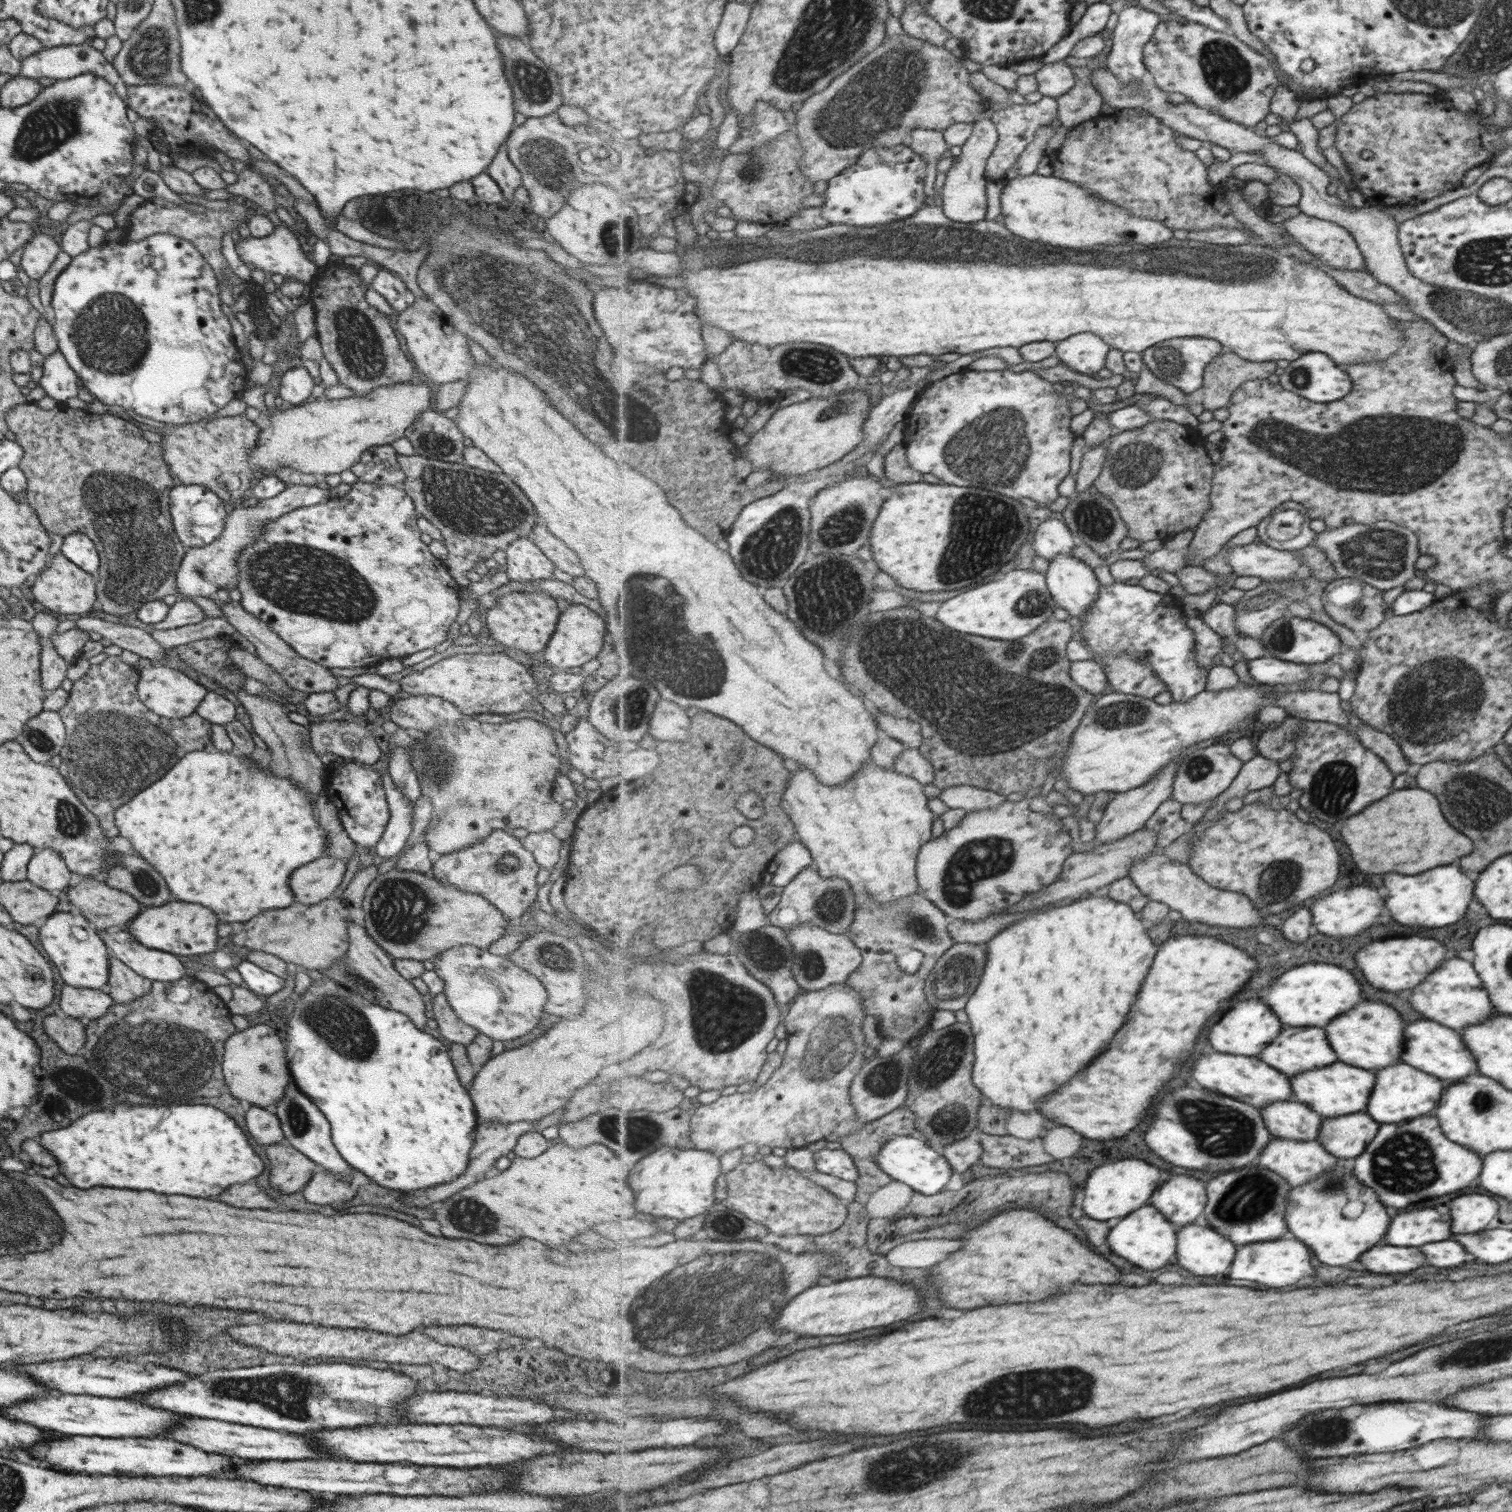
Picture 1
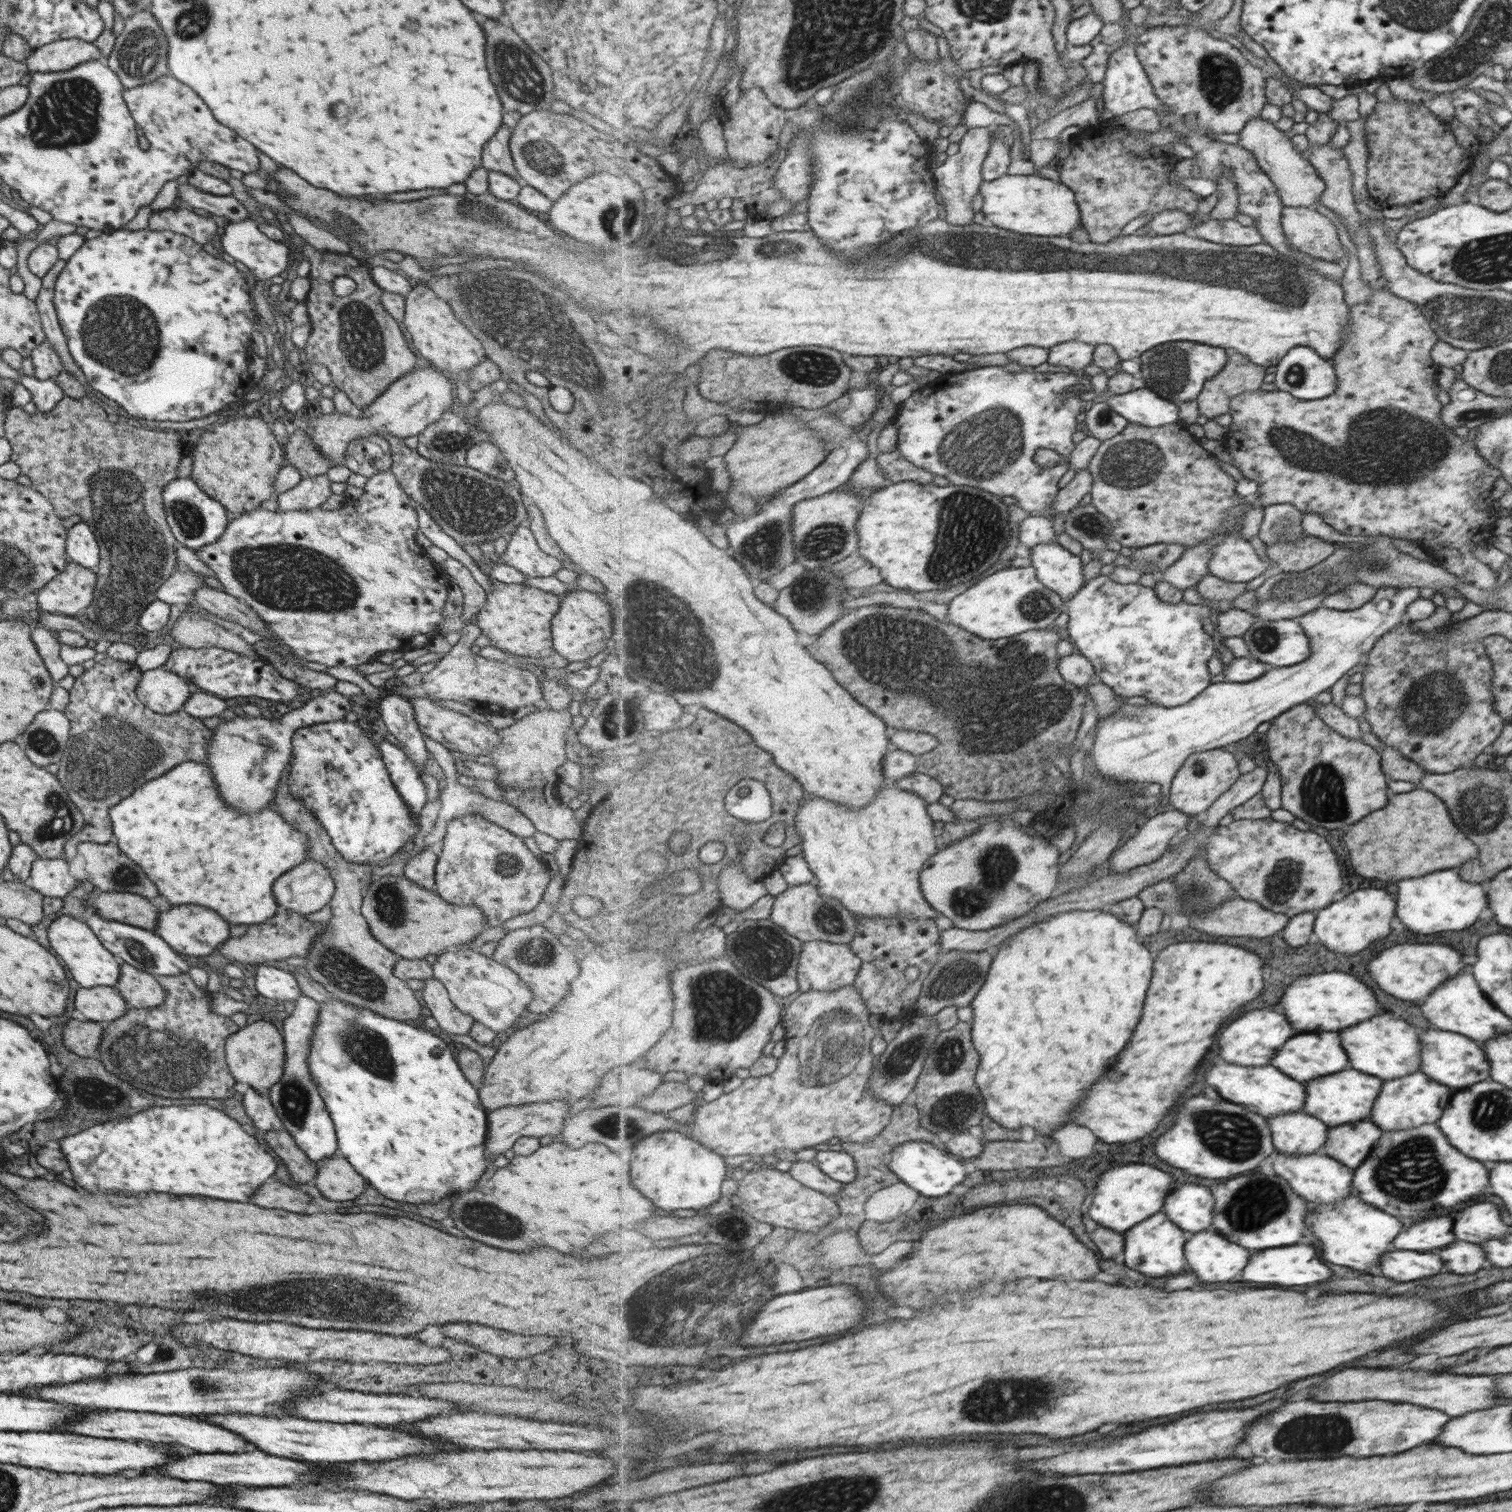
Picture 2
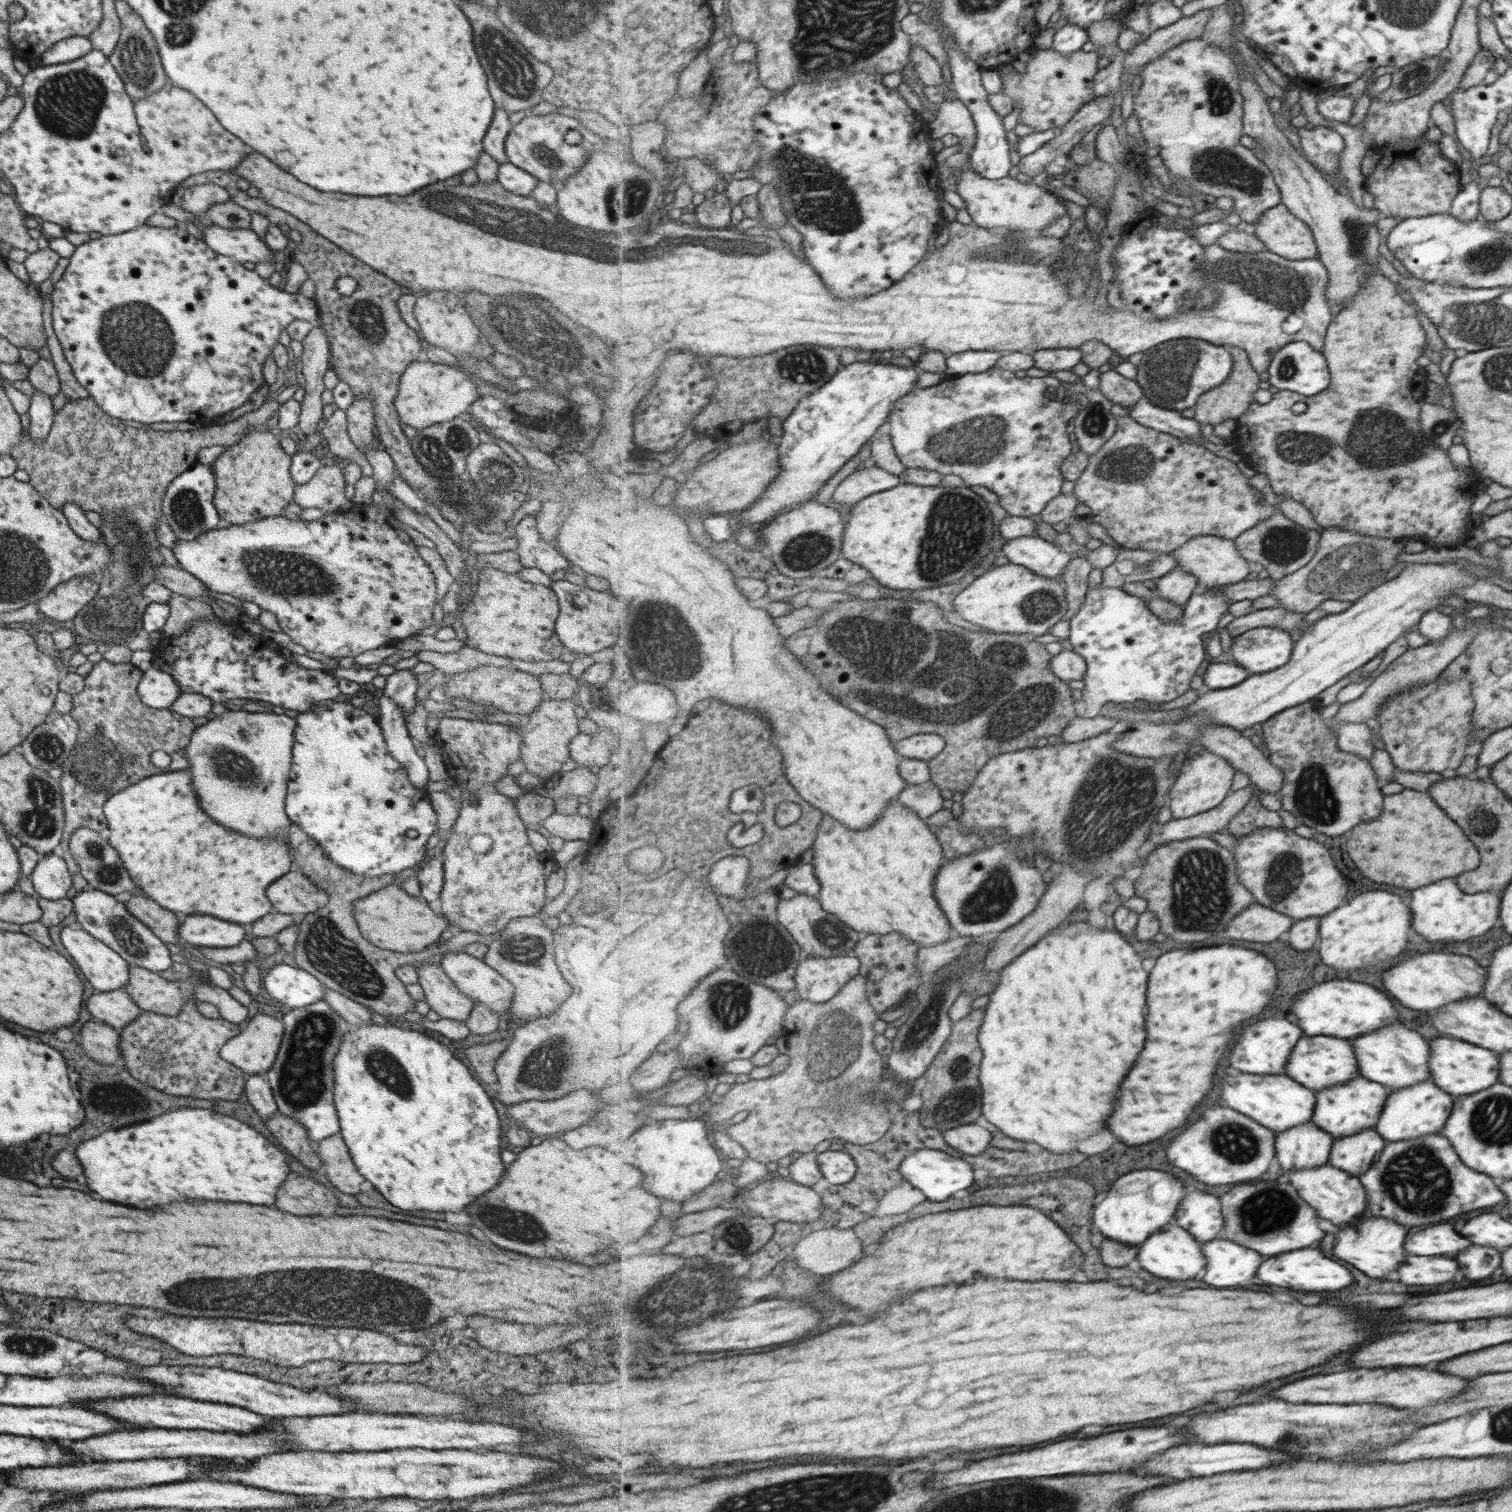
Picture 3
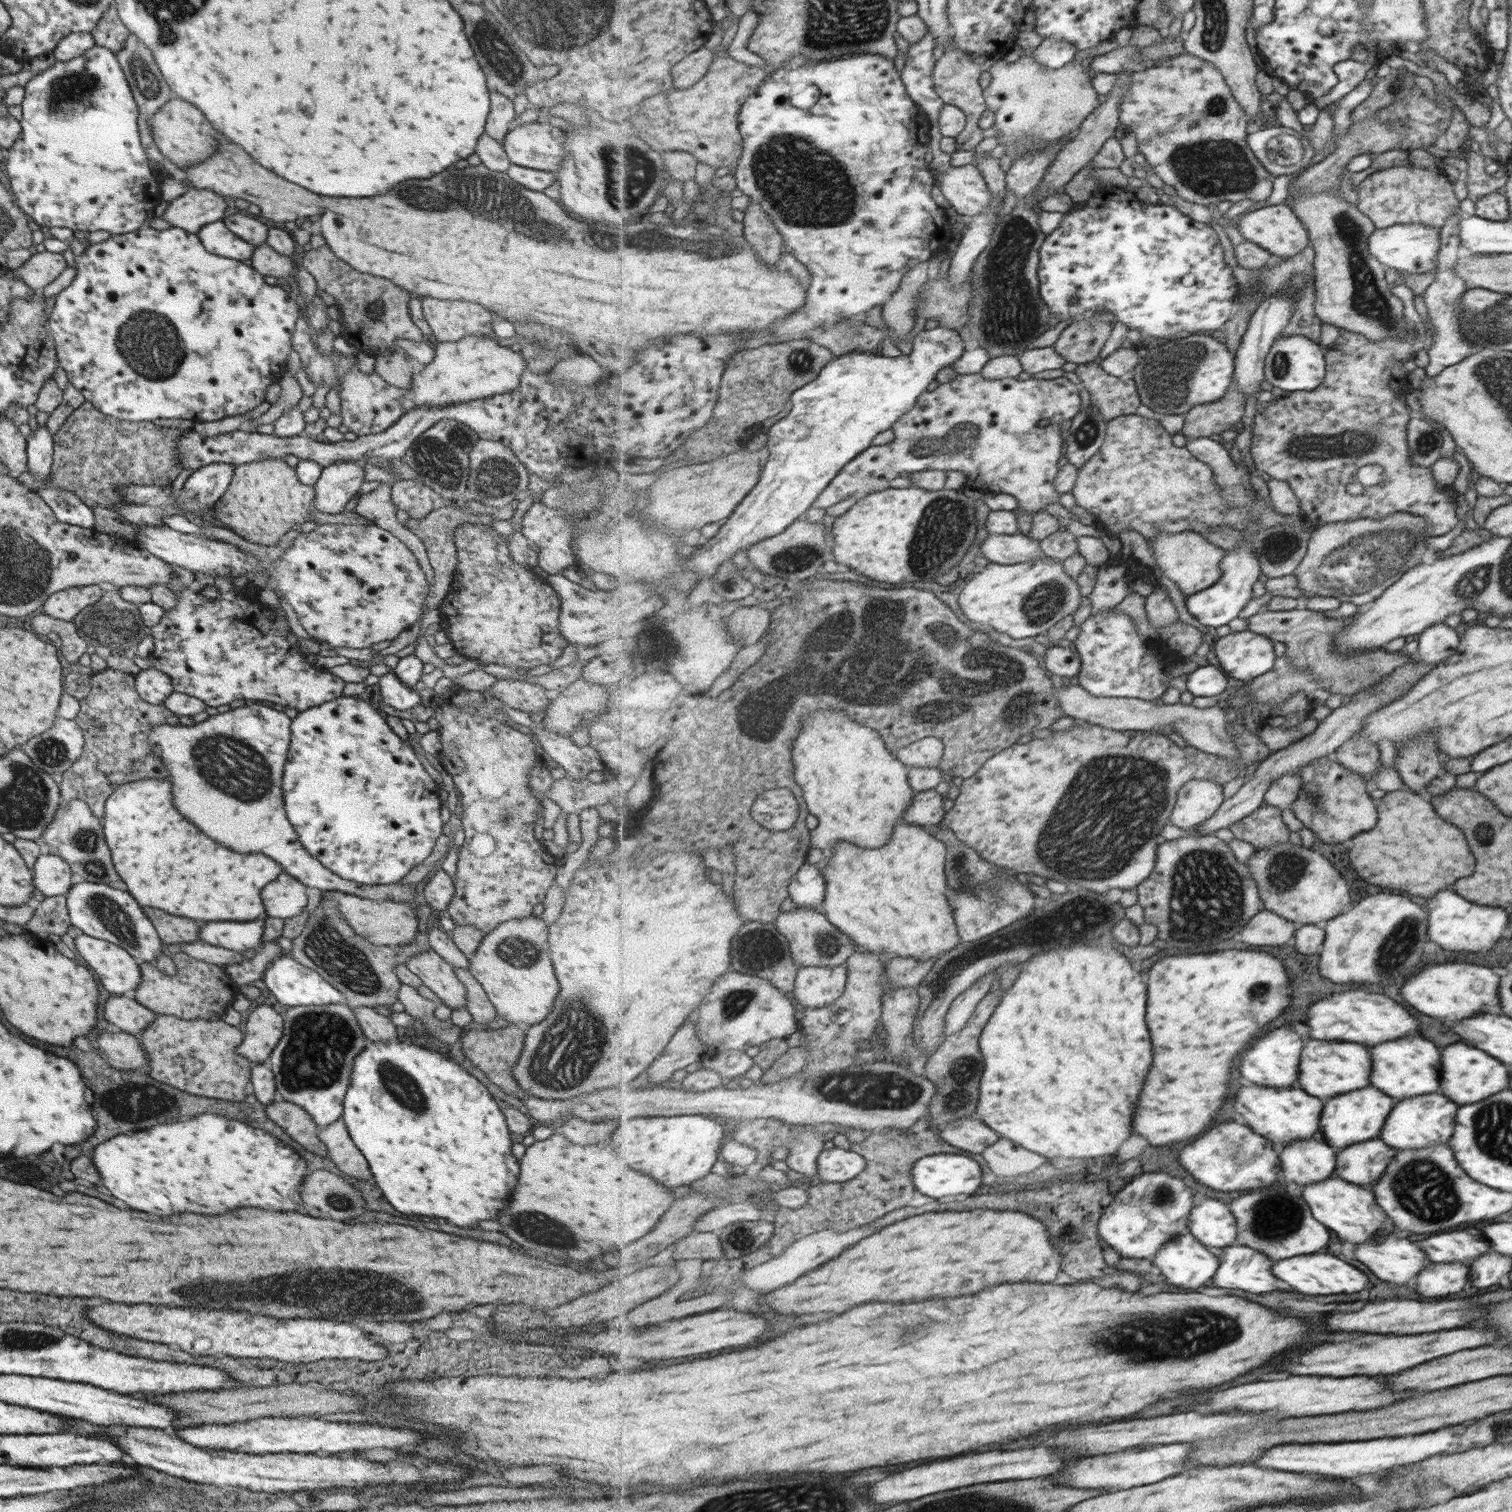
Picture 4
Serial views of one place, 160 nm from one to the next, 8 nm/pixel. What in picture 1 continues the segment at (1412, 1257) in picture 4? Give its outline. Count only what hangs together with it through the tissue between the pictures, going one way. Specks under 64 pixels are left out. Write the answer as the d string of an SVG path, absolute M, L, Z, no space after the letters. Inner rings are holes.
M1337 1160L1335 1168L1302 1186L1290 1187L1293 1196L1289 1196L1285 1214L1290 1234L1303 1244L1309 1244L1313 1256L1327 1266L1345 1266L1347 1262L1357 1260L1361 1252L1369 1250L1385 1236L1389 1226L1389 1216L1373 1190L1365 1188L1363 1192L1363 1186L1353 1178L1353 1172L1346 1177L1343 1160Z

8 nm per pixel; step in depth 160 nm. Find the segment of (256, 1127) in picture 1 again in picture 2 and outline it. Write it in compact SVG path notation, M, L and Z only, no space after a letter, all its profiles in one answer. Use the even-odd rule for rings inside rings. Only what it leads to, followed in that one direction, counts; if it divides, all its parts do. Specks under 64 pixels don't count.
M248 1087L242 1096L242 1105L252 1124L262 1133L282 1128L281 1119L277 1118L267 1092L258 1093L254 1088Z

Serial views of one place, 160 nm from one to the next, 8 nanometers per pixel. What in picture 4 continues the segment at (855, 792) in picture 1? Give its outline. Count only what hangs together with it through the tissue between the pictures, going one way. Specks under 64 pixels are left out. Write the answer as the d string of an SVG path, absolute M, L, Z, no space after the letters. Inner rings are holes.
M903 820L898 822L896 826L896 832L891 838L891 843L885 847L879 848L861 848L853 843L847 843L841 841L835 845L835 847L829 848L827 851L831 853L831 861L825 870L822 870L828 888L826 891L826 897L824 900L823 908L821 912L828 917L837 928L840 928L845 934L848 934L856 946L859 948L865 948L867 952L877 953L880 956L887 954L887 956L895 959L899 956L905 958L916 958L917 960L931 960L932 958L940 958L947 952L951 952L961 941L960 930L956 921L955 910L951 906L949 898L949 885L947 884L948 876L946 873L946 860L948 857L948 847L943 844L941 840L937 840L935 836L929 834L927 830L923 830L922 825L911 824L904 822Z

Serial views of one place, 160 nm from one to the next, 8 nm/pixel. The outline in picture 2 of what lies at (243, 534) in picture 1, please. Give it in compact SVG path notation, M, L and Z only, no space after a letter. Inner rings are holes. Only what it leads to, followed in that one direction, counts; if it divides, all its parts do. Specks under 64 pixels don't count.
M326 475L301 478L289 490L277 495L277 511L309 510L319 506L331 496L329 480ZM174 569L161 586L154 591L155 598L165 604L175 604L179 607L193 603L194 590L205 585L197 575Z

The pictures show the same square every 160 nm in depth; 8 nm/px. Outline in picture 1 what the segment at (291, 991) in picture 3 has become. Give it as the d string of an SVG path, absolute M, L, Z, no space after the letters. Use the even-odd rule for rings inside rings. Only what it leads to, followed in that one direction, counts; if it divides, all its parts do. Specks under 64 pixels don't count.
M247 960L237 962L235 970L241 976L241 980L245 982L245 986L262 998L275 994L285 984L285 979L278 978L271 974L271 972L259 968L256 964Z

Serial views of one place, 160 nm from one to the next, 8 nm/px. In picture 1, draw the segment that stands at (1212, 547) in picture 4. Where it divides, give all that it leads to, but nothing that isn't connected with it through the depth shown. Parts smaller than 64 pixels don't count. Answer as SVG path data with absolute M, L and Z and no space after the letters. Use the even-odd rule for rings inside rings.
M1262 542L1234 546L1229 550L1226 560L1238 576L1258 576L1270 582L1296 582L1298 577L1295 571L1301 565L1296 552L1276 550Z

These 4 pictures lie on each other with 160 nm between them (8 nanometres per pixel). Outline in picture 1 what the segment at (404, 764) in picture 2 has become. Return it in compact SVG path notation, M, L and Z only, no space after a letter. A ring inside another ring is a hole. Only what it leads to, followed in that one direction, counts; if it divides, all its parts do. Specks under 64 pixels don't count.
M388 772L382 774L380 779L390 817L381 839L375 845L375 854L383 858L384 864L389 866L405 848L405 841L411 832L411 810L414 802L409 802L403 793L398 791Z

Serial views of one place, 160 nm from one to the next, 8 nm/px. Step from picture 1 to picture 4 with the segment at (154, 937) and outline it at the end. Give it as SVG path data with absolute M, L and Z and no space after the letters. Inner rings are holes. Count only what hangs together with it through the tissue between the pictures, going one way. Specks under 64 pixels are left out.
M263 918L253 922L207 922L201 926L198 938L211 946L242 953L262 945L263 929Z

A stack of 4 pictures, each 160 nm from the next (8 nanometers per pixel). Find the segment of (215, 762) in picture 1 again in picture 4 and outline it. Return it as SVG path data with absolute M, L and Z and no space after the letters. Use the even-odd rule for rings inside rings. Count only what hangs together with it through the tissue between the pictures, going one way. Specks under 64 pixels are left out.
M144 778L139 782L128 782L116 786L105 799L101 816L103 841L109 846L111 862L119 878L125 882L127 892L137 900L139 906L159 908L173 916L185 916L191 920L235 920L247 922L255 920L259 914L265 915L263 904L259 900L261 888L283 873L279 864L269 857L253 854L237 854L213 844L197 828L181 820L177 810L171 804L171 788L165 778Z

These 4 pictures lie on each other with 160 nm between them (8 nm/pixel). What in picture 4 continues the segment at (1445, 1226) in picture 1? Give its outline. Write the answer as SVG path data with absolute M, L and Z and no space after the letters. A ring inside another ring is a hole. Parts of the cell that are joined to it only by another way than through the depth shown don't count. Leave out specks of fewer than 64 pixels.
M1441 1232L1441 1234L1433 1234L1421 1242L1415 1242L1415 1244L1421 1244L1421 1248L1425 1248L1425 1252L1429 1252L1429 1260L1433 1262L1439 1262L1439 1264L1451 1264L1451 1262L1461 1262L1461 1264L1469 1264L1473 1262L1475 1258L1479 1258L1481 1254L1487 1254L1489 1252L1489 1246L1487 1242L1479 1240L1477 1236L1471 1236L1467 1232Z

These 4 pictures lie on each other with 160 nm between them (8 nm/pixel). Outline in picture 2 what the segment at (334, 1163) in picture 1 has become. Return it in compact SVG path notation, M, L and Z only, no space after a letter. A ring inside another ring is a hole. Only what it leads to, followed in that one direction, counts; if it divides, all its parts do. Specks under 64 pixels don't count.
M302 994L296 998L293 1010L282 1020L281 1025L284 1046L283 1072L277 1082L267 1090L277 1118L281 1119L282 1128L294 1138L295 1144L312 1161L323 1160L338 1153L332 1120L329 1119L324 1102L308 1069L310 1036L314 1033L319 1011L320 1003L312 998Z

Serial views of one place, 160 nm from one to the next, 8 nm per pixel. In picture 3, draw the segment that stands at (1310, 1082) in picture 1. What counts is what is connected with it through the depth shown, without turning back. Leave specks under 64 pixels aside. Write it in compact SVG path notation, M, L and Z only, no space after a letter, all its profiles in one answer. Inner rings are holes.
M1363 1078L1353 1080L1353 1084L1339 1084L1337 1088L1327 1088L1325 1092L1323 1090L1315 1092L1317 1104L1315 1104L1311 1122L1317 1128L1328 1132L1333 1139L1357 1134L1357 1132L1367 1130L1367 1128L1371 1128L1375 1124L1388 1094L1389 1090L1381 1088L1381 1084L1367 1082Z

